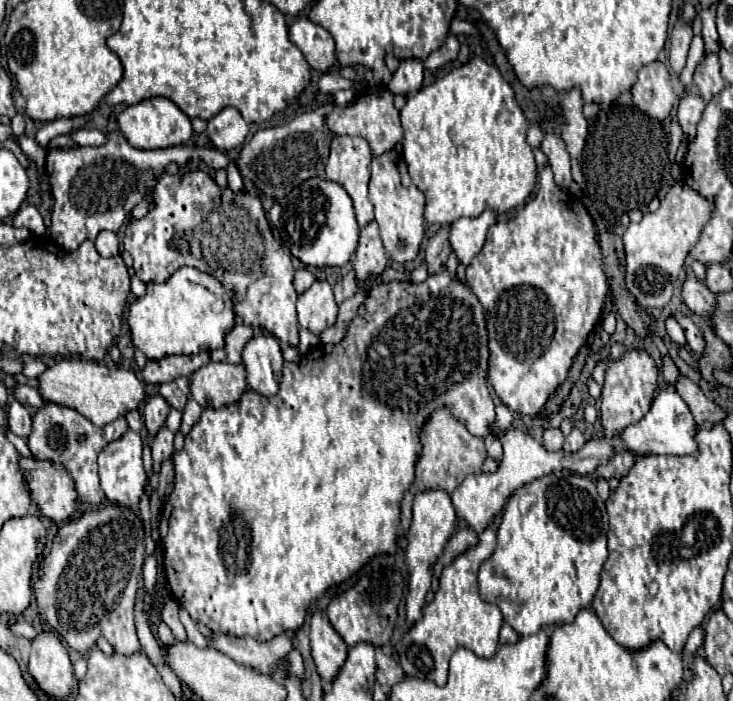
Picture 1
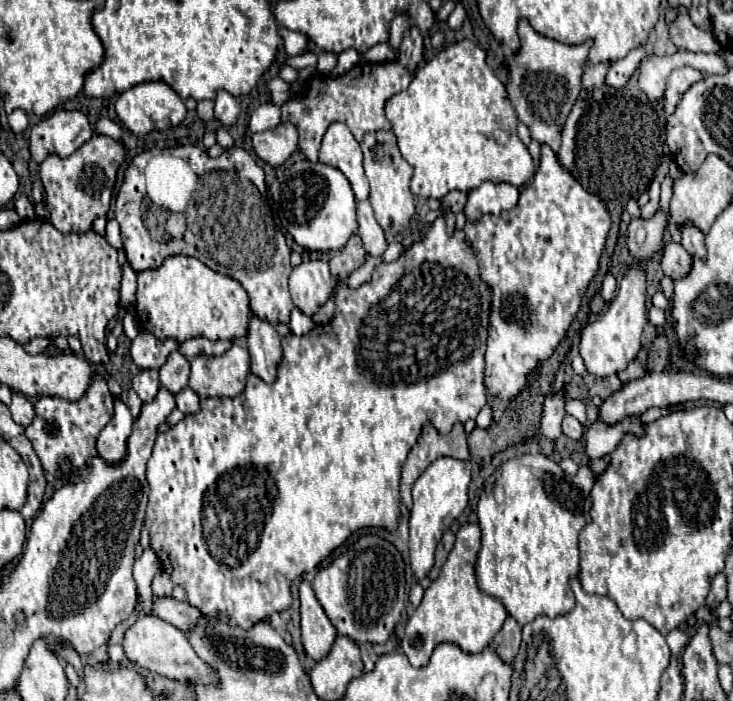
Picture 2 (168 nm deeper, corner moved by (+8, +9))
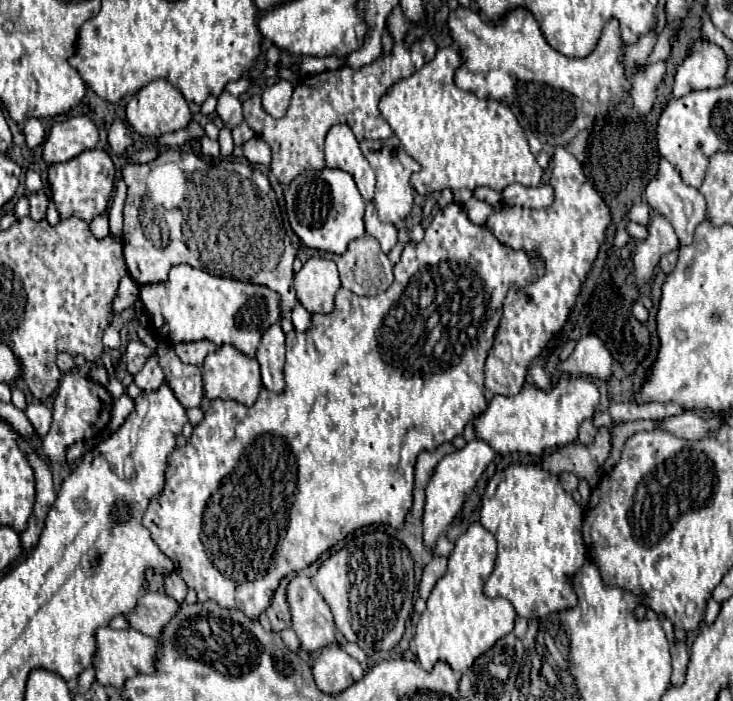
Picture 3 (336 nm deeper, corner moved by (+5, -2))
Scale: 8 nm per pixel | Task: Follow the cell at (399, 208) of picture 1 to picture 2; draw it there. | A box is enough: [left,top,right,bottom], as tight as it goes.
[361,130,415,238]

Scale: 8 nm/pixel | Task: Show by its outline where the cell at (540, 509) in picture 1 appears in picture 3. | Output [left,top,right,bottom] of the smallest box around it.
[480,463,586,619]

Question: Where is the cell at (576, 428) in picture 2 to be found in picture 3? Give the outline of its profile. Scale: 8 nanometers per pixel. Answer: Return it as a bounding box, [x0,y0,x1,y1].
[578,421,596,445]

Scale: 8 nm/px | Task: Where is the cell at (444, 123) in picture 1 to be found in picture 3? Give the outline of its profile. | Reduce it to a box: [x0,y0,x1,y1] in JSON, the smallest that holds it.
[380,47,542,195]

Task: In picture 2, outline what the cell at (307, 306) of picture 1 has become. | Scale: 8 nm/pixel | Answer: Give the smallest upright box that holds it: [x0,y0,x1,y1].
[289,260,335,316]

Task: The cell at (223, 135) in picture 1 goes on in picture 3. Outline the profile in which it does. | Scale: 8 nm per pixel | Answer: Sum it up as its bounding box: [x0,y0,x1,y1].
[216,91,244,129]

